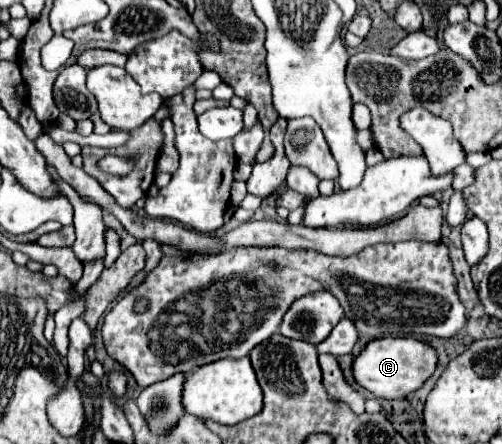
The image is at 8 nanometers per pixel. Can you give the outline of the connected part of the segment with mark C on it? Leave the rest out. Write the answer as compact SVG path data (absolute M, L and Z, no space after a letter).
M375 338L371 340L355 358L353 358L353 364L351 364L351 370L353 370L353 378L355 382L365 388L367 392L371 392L375 398L405 398L409 392L415 392L435 370L435 364L437 364L437 354L435 350L421 342L421 340L415 340L415 338Z

